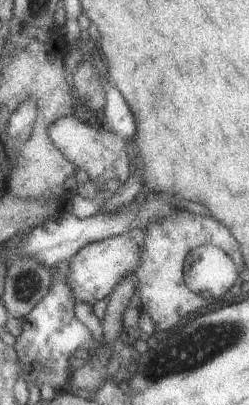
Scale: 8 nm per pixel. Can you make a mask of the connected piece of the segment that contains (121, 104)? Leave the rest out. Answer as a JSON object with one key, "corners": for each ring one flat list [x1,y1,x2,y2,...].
{"corners":[[108,74,103,76,103,83,108,94,108,101,104,110,102,125,123,136,123,138,135,140,136,134,138,133,135,113,129,108,125,96,112,83,111,77]]}

